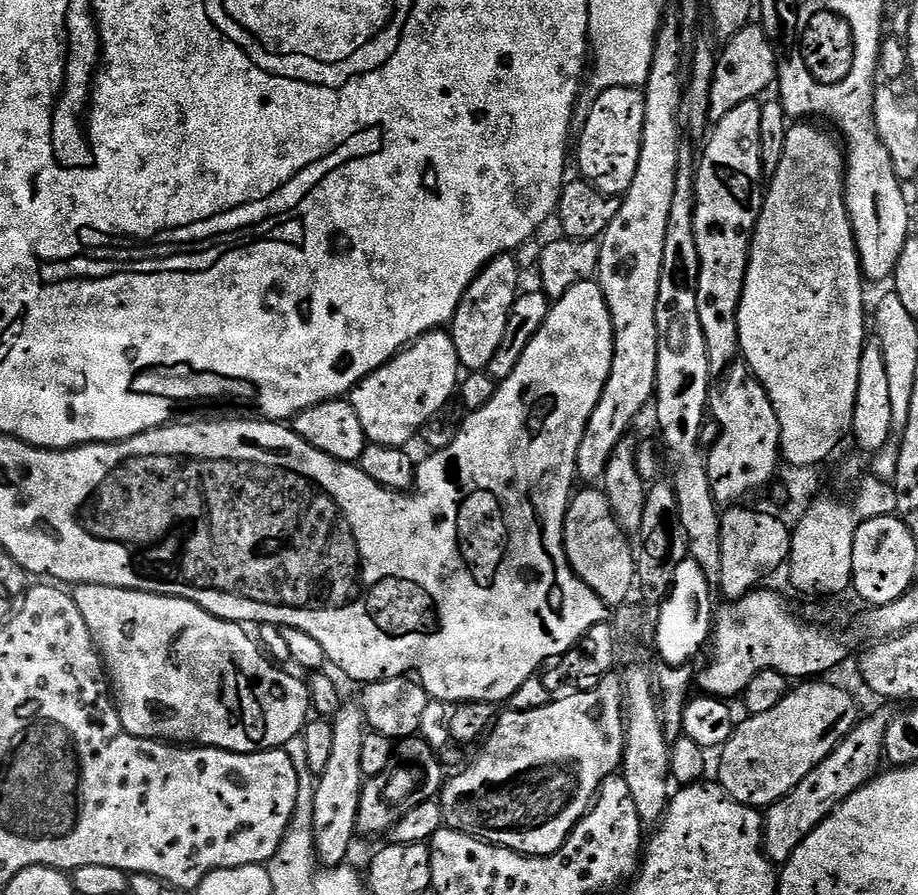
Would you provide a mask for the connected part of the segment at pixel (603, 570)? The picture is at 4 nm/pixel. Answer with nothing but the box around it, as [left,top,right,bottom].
[564,486,637,606]

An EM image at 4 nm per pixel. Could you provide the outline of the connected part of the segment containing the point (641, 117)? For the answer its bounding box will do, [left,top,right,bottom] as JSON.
[574,86,646,197]

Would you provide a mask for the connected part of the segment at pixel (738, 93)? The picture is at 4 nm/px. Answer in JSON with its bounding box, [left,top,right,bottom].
[708,22,778,122]

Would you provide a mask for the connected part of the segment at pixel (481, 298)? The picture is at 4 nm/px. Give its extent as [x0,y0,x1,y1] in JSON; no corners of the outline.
[450,254,522,372]

